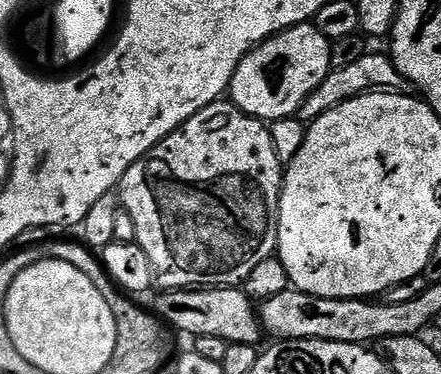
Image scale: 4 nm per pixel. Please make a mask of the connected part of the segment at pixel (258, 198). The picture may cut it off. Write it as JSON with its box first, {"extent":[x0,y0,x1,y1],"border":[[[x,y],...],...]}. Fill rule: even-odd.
{"extent":[118,99,285,291],"border":[[[228,99],[202,107],[202,111],[191,117],[184,128],[174,130],[169,137],[159,141],[146,156],[138,159],[138,163],[134,163],[134,167],[130,167],[130,171],[126,171],[126,175],[120,180],[118,198],[123,212],[128,213],[130,219],[134,219],[135,242],[150,258],[150,267],[154,267],[156,272],[156,285],[164,291],[183,291],[193,287],[236,287],[243,283],[250,271],[254,271],[254,267],[262,263],[262,259],[276,253],[284,170],[285,166],[278,159],[278,151],[274,151],[274,139],[270,139],[269,126],[257,117],[246,115]]]}

